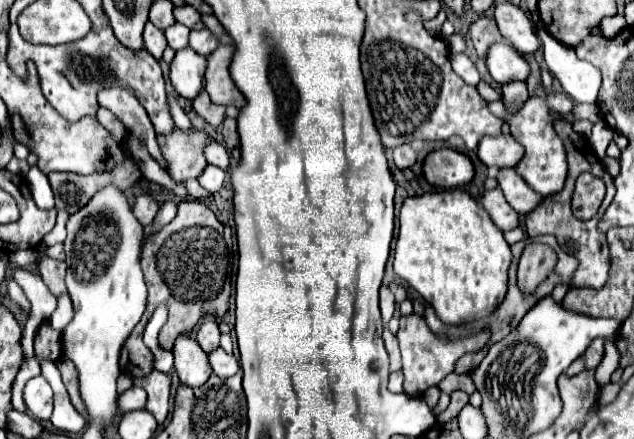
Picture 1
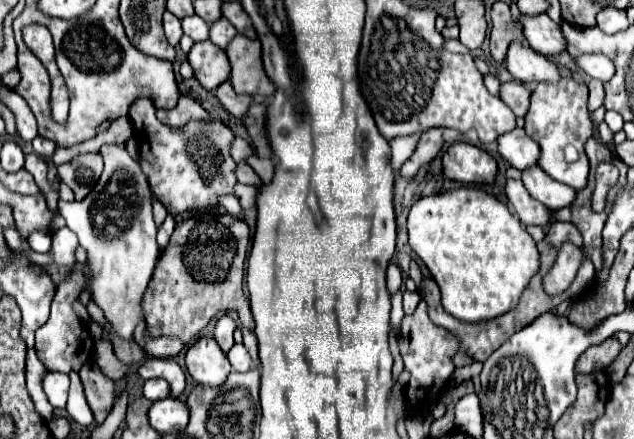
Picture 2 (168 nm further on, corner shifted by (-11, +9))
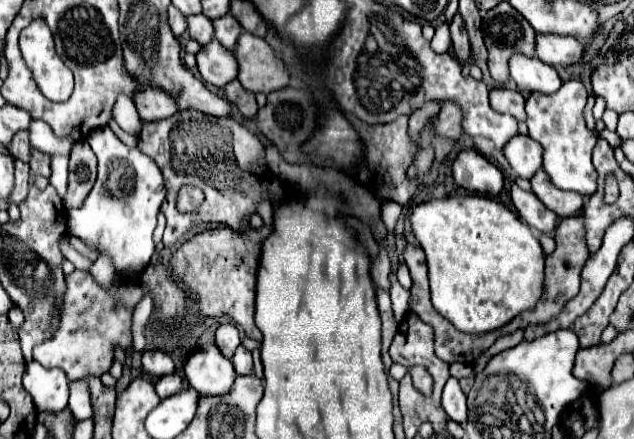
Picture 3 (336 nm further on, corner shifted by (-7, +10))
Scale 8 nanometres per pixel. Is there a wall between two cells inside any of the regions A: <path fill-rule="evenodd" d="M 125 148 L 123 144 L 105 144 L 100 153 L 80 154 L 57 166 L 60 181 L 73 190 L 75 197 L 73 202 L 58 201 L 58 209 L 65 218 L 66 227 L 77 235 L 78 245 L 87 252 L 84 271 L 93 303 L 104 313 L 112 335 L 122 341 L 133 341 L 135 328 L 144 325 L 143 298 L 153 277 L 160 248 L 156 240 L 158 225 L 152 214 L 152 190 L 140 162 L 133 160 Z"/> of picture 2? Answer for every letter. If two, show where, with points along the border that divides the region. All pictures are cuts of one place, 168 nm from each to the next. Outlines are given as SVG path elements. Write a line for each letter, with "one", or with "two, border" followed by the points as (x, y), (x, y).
A: two, border (100, 153), (103, 168), (98, 179), (83, 198), (75, 200)

